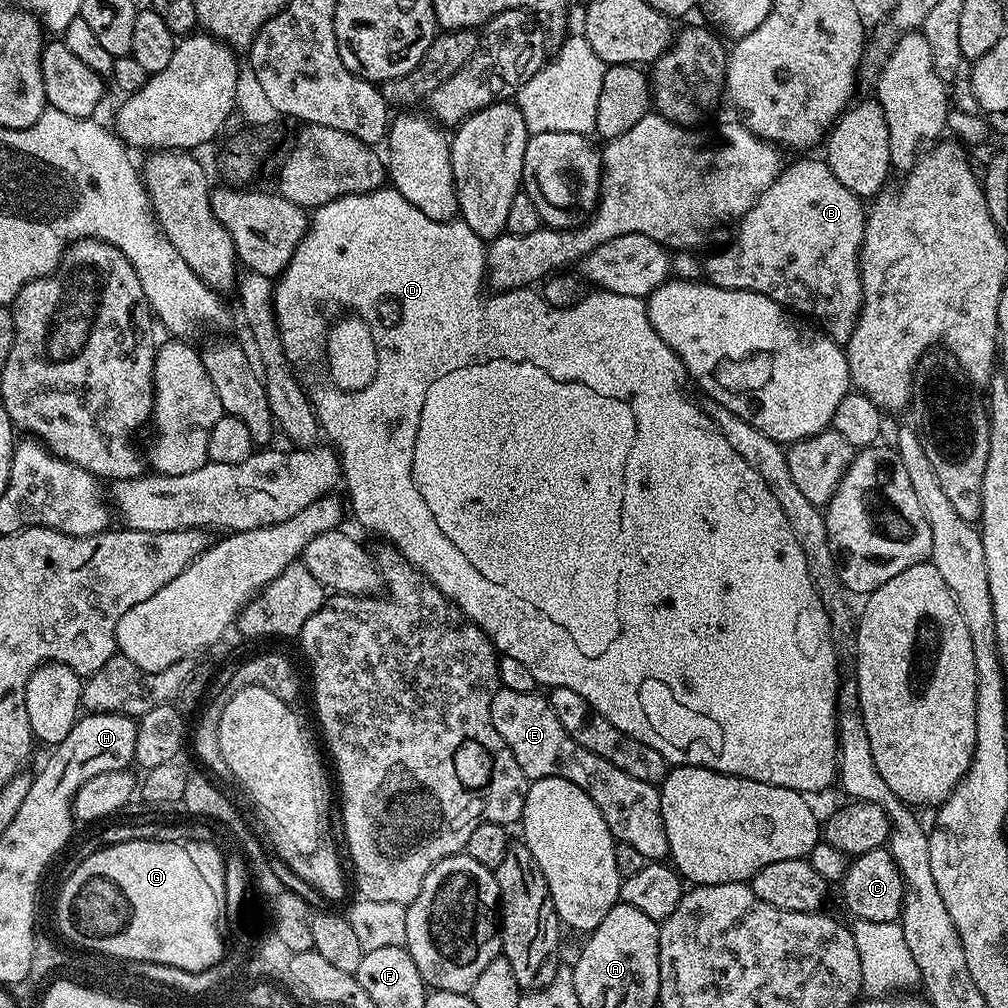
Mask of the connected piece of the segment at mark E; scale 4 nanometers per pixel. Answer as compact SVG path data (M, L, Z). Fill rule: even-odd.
M501 686L490 702L490 722L494 722L494 730L502 734L502 742L510 746L514 762L522 766L522 774L529 781L566 778L566 782L582 786L582 790L590 794L594 806L602 810L602 818L606 818L606 826L610 826L613 840L634 846L648 862L660 862L668 856L659 787L630 778L630 774L618 770L618 766L606 758L598 758L598 754L586 750L586 746L578 746L578 742L566 734L562 722L558 722L554 710L548 705L547 695L539 691L519 692Z

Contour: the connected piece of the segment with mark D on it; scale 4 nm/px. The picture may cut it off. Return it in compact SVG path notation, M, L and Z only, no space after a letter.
M385 186L385 187L382 187L382 188L379 188L379 189L378 189L378 190L374 190L374 191L373 191L373 192L367 192L367 193L366 193L366 194L354 194L354 195L353 195L353 196L343 196L343 197L342 197L342 198L338 198L338 199L337 199L337 200L335 200L335 201L334 201L334 202L326 202L326 203L325 203L325 204L323 204L323 206L322 206L322 207L320 207L320 208L318 208L318 209L315 209L315 211L313 211L313 212L312 212L312 213L311 213L311 216L310 216L310 219L309 219L309 221L308 221L308 230L307 230L307 232L305 232L305 233L304 233L304 236L303 236L303 238L301 238L301 239L300 239L300 241L299 241L299 242L298 242L298 250L294 250L294 258L290 258L290 262L289 262L289 263L288 263L288 268L287 268L287 269L286 269L286 270L285 270L285 272L282 272L282 273L280 273L280 275L279 275L279 277L278 277L278 279L277 279L277 280L276 280L276 281L275 281L275 284L274 284L274 295L273 295L273 298L272 298L272 305L273 305L273 306L275 306L275 307L276 307L276 325L277 325L277 326L278 326L278 330L279 330L279 331L280 331L280 341L281 341L281 342L282 342L282 346L283 346L283 347L284 347L284 353L286 353L286 355L287 355L287 356L288 356L288 358L289 358L289 361L291 361L291 363L292 363L292 364L293 364L293 365L295 365L295 367L296 367L296 368L297 368L297 369L298 369L298 379L299 379L299 381L300 381L300 383L301 383L301 384L303 384L303 386L304 386L304 391L305 391L305 392L307 392L307 394L308 394L308 398L309 398L309 400L311 400L311 401L312 401L312 408L313 408L313 409L314 409L314 411L315 411L315 412L316 412L316 419L317 419L317 420L319 420L319 421L320 421L320 430L321 430L321 433L323 433L323 435L324 435L324 436L325 436L325 437L327 437L327 436L329 436L329 438L330 438L330 439L332 439L332 440L333 440L333 441L332 441L332 440L329 440L329 441L331 441L331 443L332 443L332 444L333 444L333 445L334 445L334 447L335 447L335 450L336 450L336 455L337 455L337 456L339 456L339 457L340 457L340 471L341 471L341 473L342 473L342 484L343 484L343 487L345 487L345 486L346 486L346 487L348 487L348 500L349 500L349 501L348 501L348 500L347 500L347 503L348 503L348 504L349 504L349 505L350 505L350 512L351 512L351 515L352 515L352 512L353 512L353 514L354 514L354 515L356 515L356 520L357 520L357 522L358 522L358 523L360 523L360 524L361 524L361 526L362 526L362 527L364 527L364 528L365 528L365 530L366 530L366 531L368 531L368 532L373 532L373 534L374 534L374 535L376 535L376 536L385 536L385 538L386 538L386 539L388 539L388 540L385 540L385 541L387 541L387 543L388 543L388 544L389 544L389 545L391 545L391 547L393 547L393 548L395 548L395 549L396 549L396 551L398 551L398 552L401 552L401 554L403 554L403 555L404 555L404 556L405 556L405 557L406 557L406 558L407 558L407 559L408 559L408 561L409 561L409 562L410 562L410 563L412 563L412 564L413 564L413 565L414 565L414 566L415 566L415 568L416 568L416 569L418 569L418 571L419 571L419 572L423 572L423 573L424 573L424 577L426 577L426 579L427 579L427 580L429 580L429 581L430 581L430 582L431 582L431 583L432 583L432 585L433 585L433 586L434 586L434 587L436 587L436 589L437 589L437 590L438 590L438 591L439 591L439 592L441 592L441 593L442 593L442 595L444 595L444 596L445 596L445 597L446 597L446 599L447 599L447 600L448 600L448 601L449 601L449 602L451 602L451 603L452 603L452 604L453 604L453 605L455 605L455 607L456 607L456 608L457 608L457 609L459 609L459 608L458 608L458 607L460 607L460 608L461 608L461 610L462 610L462 611L464 611L464 612L465 612L465 614L466 614L466 615L468 615L468 616L465 616L465 617L467 617L467 619L468 619L468 620L469 620L469 621L471 621L471 623L473 623L473 624L476 624L476 625L477 625L477 626L479 626L479 628L481 628L481 629L482 629L482 631L484 631L484 632L485 632L485 633L486 633L486 635L488 635L488 636L489 636L489 638L491 638L491 640L492 640L492 645L494 645L494 647L495 647L495 648L496 648L496 651L497 651L497 653L500 653L500 654L503 654L503 655L505 655L505 656L509 656L509 657L510 657L510 658L514 658L514 659L516 659L516 661L518 661L518 662L522 662L522 666L526 666L526 670L530 670L530 674L534 674L534 678L535 678L535 679L536 679L536 683L537 683L537 685L540 685L540 686L543 686L543 687L544 687L544 684L545 684L545 686L546 686L546 687L545 687L545 689L548 689L548 690L551 690L551 689L554 689L554 688L565 688L565 689L566 689L566 690L574 690L574 694L579 694L579 695L580 695L580 696L581 696L581 698L586 698L586 702L590 702L590 706L591 706L591 707L592 707L592 708L593 708L593 709L594 709L594 710L598 710L598 714L602 714L602 718L606 718L606 722L610 722L610 723L611 723L611 724L612 724L612 725L613 725L613 726L615 726L615 728L617 728L617 729L618 729L618 730L622 730L622 731L623 731L623 732L625 732L625 733L626 733L626 734L630 734L630 738L638 738L638 742L646 742L646 746L654 746L654 750L658 750L658 754L662 754L662 758L666 758L666 759L667 759L667 760L668 760L668 763L669 763L669 765L672 765L672 766L679 766L679 765L681 765L681 764L689 764L689 765L690 765L690 766L698 766L698 767L699 767L699 768L709 768L709 769L710 769L710 770L714 770L714 771L715 771L715 772L721 772L721 773L722 773L722 774L730 774L730 775L731 775L731 776L741 776L741 777L742 777L742 778L750 778L750 779L751 779L751 780L753 780L753 781L754 781L754 782L766 782L766 783L767 783L767 784L769 784L769 785L770 785L770 786L786 786L786 787L787 787L787 788L789 788L789 789L790 789L790 790L794 790L794 791L795 791L795 792L803 792L803 793L805 793L805 794L813 794L813 793L812 793L812 792L820 792L820 791L822 791L822 790L823 790L823 788L828 788L828 787L830 787L830 786L831 786L831 784L832 784L832 787L833 787L833 784L834 784L834 781L835 781L835 780L836 780L836 779L837 779L837 776L838 776L838 725L837 725L837 722L836 722L836 713L837 713L837 711L836 711L836 698L837 698L837 695L838 695L838 693L839 693L839 690L840 690L840 686L841 686L841 683L842 683L842 675L841 675L841 676L840 676L840 668L839 668L839 666L838 666L838 665L836 665L836 656L837 656L837 657L838 657L838 645L837 645L837 643L836 643L836 641L835 641L835 639L834 639L834 637L833 637L833 634L832 634L832 625L831 625L831 623L830 623L830 617L829 617L829 614L828 614L828 612L827 612L827 611L826 611L826 610L825 610L825 609L824 609L824 603L823 603L823 602L822 602L822 598L821 598L821 597L820 597L820 594L819 594L819 592L817 592L817 591L816 591L816 588L815 588L815 587L814 587L814 586L813 586L813 585L812 585L812 579L811 579L811 578L810 578L810 574L809 574L809 573L808 573L808 566L807 566L807 564L806 564L806 554L805 554L805 553L804 553L804 547L802 547L802 545L800 545L800 543L799 543L799 542L798 542L798 538L794 538L794 534L793 534L793 533L792 533L792 530L791 530L791 528L790 528L790 526L789 526L789 525L788 525L788 522L787 522L787 520L786 520L786 514L782 514L782 506L778 506L778 498L774 498L774 494L773 494L773 493L772 493L772 491L771 491L771 490L770 490L770 486L769 486L769 485L768 485L768 484L767 484L767 482L765 482L765 480L763 480L763 478L762 478L762 477L761 477L761 476L760 476L760 475L759 475L759 474L758 474L758 470L750 470L750 466L749 466L749 464L747 464L747 462L745 462L745 461L744 461L744 459L742 459L742 457L741 457L741 456L740 456L740 455L739 455L739 454L737 454L737 453L736 453L736 451L735 451L735 450L734 450L734 446L730 446L730 442L726 442L726 438L725 438L725 437L724 437L724 435L723 435L723 434L722 434L722 430L718 430L718 426L717 426L717 425L716 425L716 423L715 423L715 422L714 422L714 421L712 421L712 420L711 420L711 418L710 418L710 417L709 417L709 416L708 416L708 415L707 415L707 414L705 414L705 413L704 413L704 410L703 410L703 407L701 407L701 405L700 405L700 404L699 404L699 403L697 403L697 404L695 404L695 402L694 402L694 401L692 401L692 400L687 400L687 398L686 398L686 397L684 397L684 396L683 396L683 394L682 394L682 393L680 393L680 392L679 392L679 390L678 390L678 389L676 389L676 368L677 368L677 372L678 372L678 361L677 361L677 358L676 358L676 355L675 355L675 354L674 354L674 350L670 350L670 346L666 346L666 342L662 342L662 338L658 338L658 334L657 334L657 333L656 333L656 331L655 331L655 330L654 330L654 326L650 326L650 318L649 318L649 317L648 317L648 305L647 305L647 303L645 303L645 301L644 301L644 300L643 300L643 299L641 299L641 297L638 297L638 296L627 296L627 295L626 295L626 294L610 294L610 293L609 293L609 292L601 292L601 291L599 291L599 290L592 290L592 291L589 291L589 294L588 294L588 296L587 296L587 297L586 297L586 298L582 298L582 302L578 302L578 306L572 306L572 307L570 307L570 308L555 308L555 307L554 307L554 306L550 306L550 305L549 305L549 304L547 304L547 302L545 302L545 301L544 301L544 297L543 297L543 295L541 295L541 293L540 293L540 292L539 292L539 291L536 291L536 290L533 290L533 289L532 289L532 288L509 288L509 289L507 289L507 290L496 290L496 291L493 291L493 292L492 292L492 293L491 293L491 294L492 294L492 295L493 295L493 296L484 296L484 288L485 288L485 289L486 289L486 269L487 269L487 266L488 266L488 254L487 254L487 251L486 251L486 241L485 241L485 240L484 240L484 239L482 239L482 237L481 237L481 236L479 236L479 235L478 235L478 234L474 234L474 230L470 230L470 226L466 226L466 222L465 222L465 221L464 221L464 220L461 220L461 219L459 219L459 218L457 218L457 219L455 219L455 220L450 220L450 221L447 221L447 220L435 220L435 219L434 219L434 218L426 218L426 214L422 214L422 210L418 210L418 209L417 209L417 208L415 208L415 207L414 207L414 206L410 206L410 202L406 202L406 198L402 198L402 197L401 197L401 196L400 196L400 195L399 195L399 194L398 194L398 190L397 190L397 189L396 189L396 188L394 188L394 187L391 187L391 186Z

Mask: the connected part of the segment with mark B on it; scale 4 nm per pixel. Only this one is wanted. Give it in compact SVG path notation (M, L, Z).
M823 159L800 160L789 168L787 165L780 177L753 202L747 214L738 221L732 245L721 252L713 251L713 256L703 261L704 280L726 290L750 290L762 294L789 312L807 318L834 343L847 345L862 306L860 247L865 219L865 201L838 182L834 170L830 170Z

